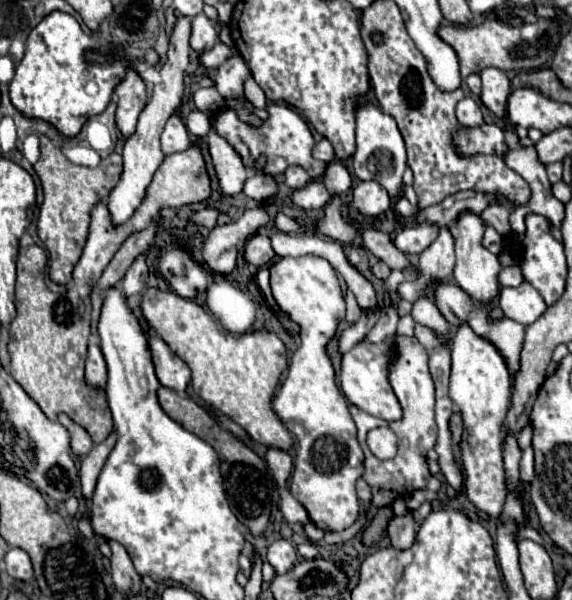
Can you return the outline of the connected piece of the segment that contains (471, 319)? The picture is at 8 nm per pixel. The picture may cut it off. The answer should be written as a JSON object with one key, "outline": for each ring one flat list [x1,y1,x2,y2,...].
{"outline":[[445,278,445,280,435,280,433,282,433,302,435,306,439,308,441,316,453,326,453,328,459,328,463,324,467,324,477,336,481,336,483,340,491,342,497,352,505,358,505,364,509,368,509,374,511,374,511,384,515,380,515,374,519,372,519,360,521,360,521,350,523,350,523,338,525,338,525,326,521,326,519,322,513,322,509,318,491,318,489,312,485,308,479,308,457,284,453,284,451,278]]}

